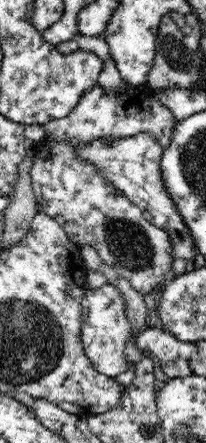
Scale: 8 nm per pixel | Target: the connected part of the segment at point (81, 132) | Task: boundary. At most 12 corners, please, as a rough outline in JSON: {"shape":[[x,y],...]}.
{"shape":[[148,83],[96,85],[46,137],[87,146],[152,134],[166,149],[179,120]]}

